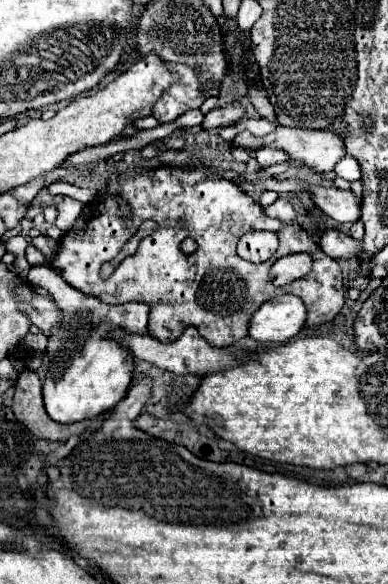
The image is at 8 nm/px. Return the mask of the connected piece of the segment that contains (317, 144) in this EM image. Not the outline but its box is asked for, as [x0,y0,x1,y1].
[231,127,345,173]

